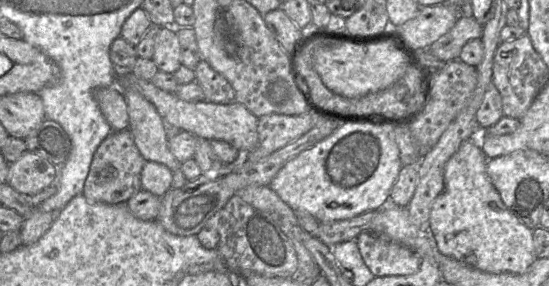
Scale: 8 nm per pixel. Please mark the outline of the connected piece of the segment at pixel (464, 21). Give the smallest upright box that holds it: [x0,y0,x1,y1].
[427,17,483,62]

